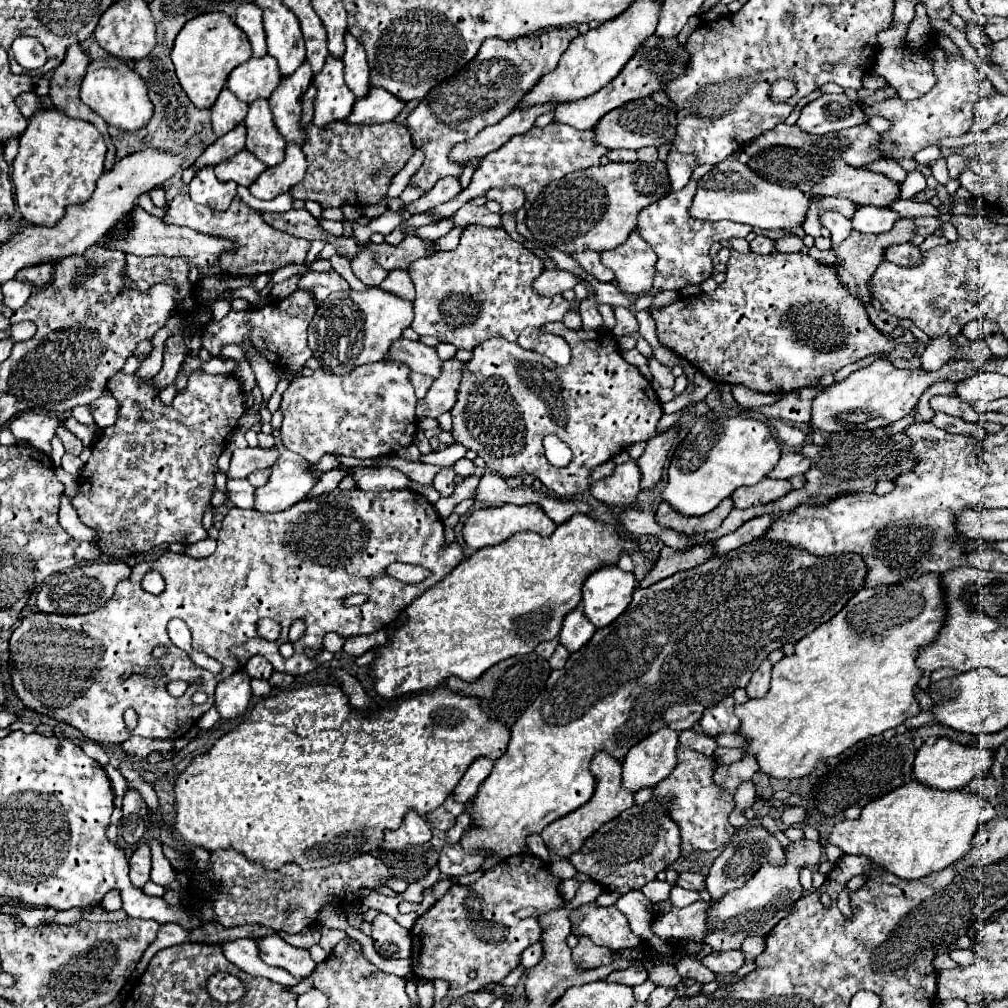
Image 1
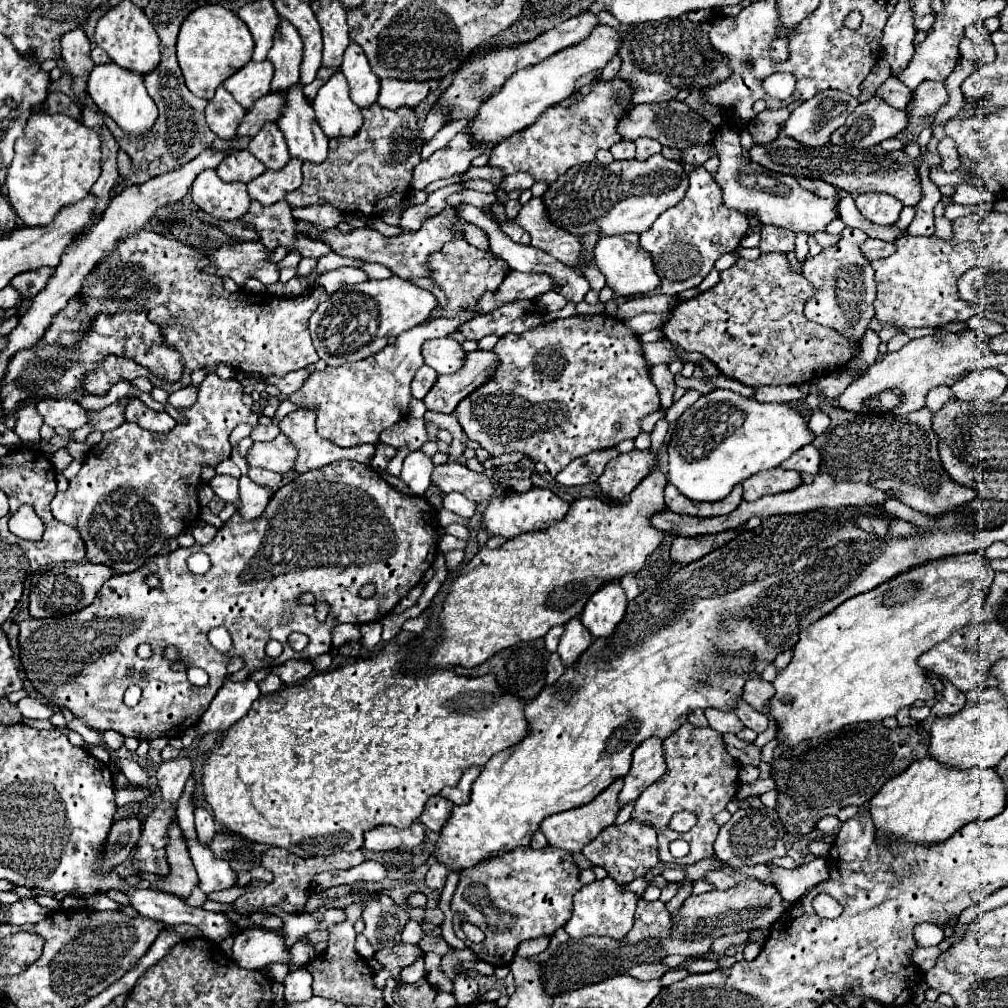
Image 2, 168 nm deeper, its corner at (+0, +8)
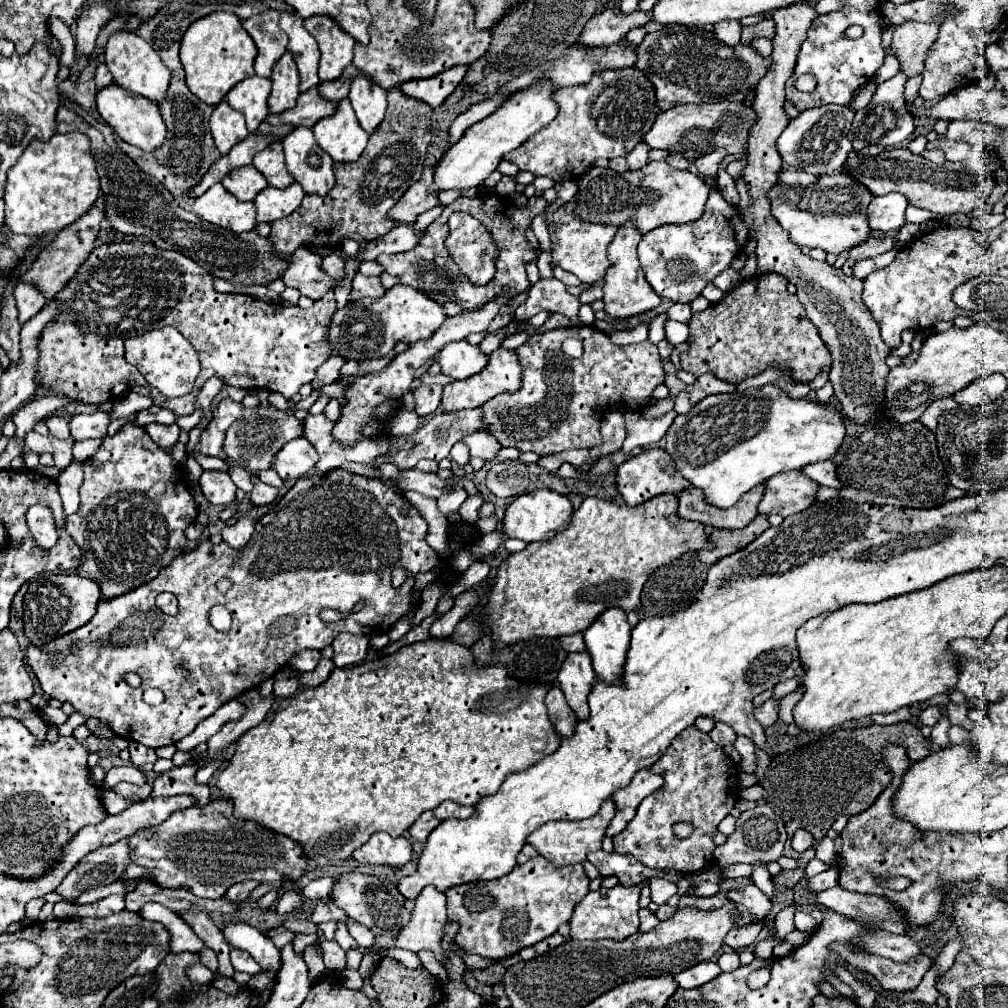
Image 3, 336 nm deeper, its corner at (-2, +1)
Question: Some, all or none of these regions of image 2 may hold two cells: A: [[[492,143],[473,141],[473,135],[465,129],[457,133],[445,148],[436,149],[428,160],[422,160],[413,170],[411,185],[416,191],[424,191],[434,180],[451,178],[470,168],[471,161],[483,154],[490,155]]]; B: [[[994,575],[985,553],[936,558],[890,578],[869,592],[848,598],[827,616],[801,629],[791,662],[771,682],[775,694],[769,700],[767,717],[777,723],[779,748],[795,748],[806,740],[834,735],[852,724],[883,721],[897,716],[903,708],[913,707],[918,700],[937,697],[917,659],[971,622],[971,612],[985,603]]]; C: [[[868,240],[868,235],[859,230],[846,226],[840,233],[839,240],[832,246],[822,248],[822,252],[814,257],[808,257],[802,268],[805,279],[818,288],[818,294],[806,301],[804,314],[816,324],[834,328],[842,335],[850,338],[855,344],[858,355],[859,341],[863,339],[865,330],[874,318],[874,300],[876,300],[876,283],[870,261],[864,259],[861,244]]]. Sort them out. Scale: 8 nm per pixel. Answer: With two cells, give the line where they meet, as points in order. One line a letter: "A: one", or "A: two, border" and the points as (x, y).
A: one
B: one
C: one

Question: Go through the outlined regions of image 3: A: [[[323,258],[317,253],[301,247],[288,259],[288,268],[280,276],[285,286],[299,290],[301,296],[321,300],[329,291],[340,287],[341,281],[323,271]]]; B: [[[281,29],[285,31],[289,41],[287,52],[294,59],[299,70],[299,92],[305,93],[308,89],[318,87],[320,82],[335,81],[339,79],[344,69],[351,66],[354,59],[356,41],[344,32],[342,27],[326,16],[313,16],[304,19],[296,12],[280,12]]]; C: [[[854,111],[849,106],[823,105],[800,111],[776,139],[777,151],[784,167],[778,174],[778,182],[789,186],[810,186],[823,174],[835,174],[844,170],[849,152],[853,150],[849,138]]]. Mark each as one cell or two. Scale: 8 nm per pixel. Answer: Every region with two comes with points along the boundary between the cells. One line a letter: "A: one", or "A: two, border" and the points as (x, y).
A: one
B: two, border (304, 20), (302, 25), (315, 39), (318, 46), (317, 75), (320, 81)
C: two, border (784, 166), (805, 170), (817, 176)

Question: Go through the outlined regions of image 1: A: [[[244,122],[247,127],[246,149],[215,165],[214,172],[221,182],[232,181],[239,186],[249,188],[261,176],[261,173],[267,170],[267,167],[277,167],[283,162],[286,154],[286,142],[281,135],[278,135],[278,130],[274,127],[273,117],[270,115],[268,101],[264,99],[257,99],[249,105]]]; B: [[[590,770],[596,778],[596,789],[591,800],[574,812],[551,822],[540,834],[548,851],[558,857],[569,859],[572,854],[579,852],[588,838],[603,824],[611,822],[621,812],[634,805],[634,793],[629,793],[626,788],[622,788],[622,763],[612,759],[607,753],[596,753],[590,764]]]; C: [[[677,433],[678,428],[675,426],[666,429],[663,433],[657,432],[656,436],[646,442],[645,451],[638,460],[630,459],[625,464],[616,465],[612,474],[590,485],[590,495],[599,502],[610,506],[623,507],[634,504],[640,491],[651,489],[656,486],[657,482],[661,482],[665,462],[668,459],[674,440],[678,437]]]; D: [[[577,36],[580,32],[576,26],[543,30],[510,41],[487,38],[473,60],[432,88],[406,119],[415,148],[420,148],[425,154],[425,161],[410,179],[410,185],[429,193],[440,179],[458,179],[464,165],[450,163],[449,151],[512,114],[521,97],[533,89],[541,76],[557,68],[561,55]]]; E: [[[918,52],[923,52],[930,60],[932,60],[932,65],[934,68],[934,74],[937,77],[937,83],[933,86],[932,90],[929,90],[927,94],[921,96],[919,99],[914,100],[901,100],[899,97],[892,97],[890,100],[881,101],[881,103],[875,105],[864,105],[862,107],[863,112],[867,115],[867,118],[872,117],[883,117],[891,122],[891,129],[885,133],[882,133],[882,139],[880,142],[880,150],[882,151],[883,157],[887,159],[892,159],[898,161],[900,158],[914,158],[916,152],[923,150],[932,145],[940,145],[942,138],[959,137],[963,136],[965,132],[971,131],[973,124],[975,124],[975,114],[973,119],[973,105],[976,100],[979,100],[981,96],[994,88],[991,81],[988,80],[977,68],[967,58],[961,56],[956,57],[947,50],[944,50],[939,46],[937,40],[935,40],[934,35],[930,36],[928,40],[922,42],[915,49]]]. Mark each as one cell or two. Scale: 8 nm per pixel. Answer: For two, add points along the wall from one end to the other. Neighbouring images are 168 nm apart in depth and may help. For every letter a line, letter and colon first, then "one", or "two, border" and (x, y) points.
A: two, border (245, 149), (257, 157), (268, 166)
B: one
C: two, border (636, 461), (641, 472), (640, 490)
D: one
E: one

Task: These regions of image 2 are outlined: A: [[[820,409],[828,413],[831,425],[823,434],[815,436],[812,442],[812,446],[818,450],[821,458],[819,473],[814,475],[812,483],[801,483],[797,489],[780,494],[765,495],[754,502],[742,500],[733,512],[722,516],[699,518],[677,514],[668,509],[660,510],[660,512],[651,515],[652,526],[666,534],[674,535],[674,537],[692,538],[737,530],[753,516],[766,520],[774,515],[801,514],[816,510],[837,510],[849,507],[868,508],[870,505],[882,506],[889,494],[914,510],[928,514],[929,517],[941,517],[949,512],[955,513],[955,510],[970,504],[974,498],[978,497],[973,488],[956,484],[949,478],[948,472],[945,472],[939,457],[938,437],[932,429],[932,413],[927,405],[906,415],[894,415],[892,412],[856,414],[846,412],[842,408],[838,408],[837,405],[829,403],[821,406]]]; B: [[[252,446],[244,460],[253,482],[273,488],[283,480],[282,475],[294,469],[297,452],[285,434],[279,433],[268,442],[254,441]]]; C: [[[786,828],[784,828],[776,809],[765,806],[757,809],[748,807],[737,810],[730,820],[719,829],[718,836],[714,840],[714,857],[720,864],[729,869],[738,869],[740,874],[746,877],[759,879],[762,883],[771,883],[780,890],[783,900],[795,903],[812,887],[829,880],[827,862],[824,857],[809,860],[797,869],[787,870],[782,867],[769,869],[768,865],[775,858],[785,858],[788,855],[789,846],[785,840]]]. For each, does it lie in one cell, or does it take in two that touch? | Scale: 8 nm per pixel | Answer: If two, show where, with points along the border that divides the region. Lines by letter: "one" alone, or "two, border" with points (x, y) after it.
A: one
B: two, border (248, 467), (260, 466), (282, 474)
C: two, border (767, 865), (759, 863), (738, 869)

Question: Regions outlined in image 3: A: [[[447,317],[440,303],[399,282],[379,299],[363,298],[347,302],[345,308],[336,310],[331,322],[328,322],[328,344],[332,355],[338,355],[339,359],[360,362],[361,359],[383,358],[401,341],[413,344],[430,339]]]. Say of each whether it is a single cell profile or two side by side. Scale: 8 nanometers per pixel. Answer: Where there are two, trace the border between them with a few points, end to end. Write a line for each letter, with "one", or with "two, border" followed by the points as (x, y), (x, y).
A: one

